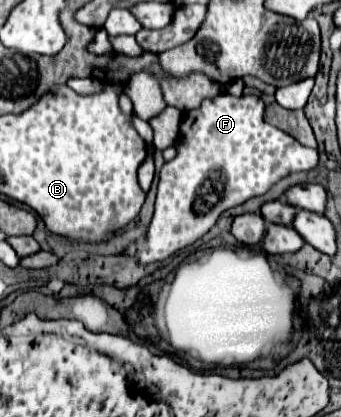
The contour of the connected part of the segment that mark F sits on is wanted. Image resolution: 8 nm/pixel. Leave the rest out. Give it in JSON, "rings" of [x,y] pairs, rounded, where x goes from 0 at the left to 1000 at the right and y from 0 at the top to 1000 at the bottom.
{"rings":[[[645,225],[633,235],[598,240],[581,264],[534,273],[528,336],[516,345],[522,374],[481,393],[463,436],[457,465],[457,508],[446,518],[428,590],[405,604],[405,633],[452,633],[504,614],[516,600],[534,600],[575,576],[587,576],[633,537],[639,518],[669,499],[716,489],[745,470],[780,465],[815,432],[868,417],[903,412],[933,398],[933,365],[897,350],[880,350],[856,326],[833,321],[821,307],[774,293],[774,245],[757,230],[674,230]]]}

